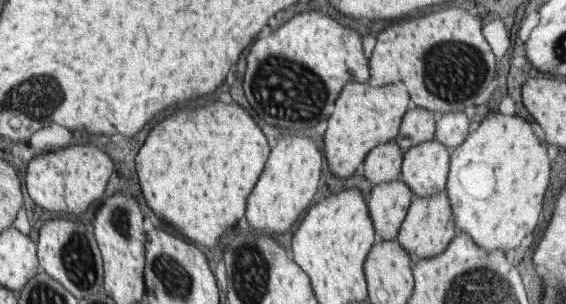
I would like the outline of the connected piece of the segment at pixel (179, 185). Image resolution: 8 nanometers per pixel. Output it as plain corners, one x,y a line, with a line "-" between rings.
216,102
212,106
204,104
198,108
184,108
176,110
164,120
160,120
144,140
144,146
140,148
136,156
136,170
140,176
142,194
148,202
148,206
158,216
164,216
168,224
172,224
176,230
180,230
184,236
192,238
206,246
216,246
218,238
236,224
246,210
248,195
252,193
264,165
268,160
270,146
256,124
256,120
242,108
240,104
224,104

